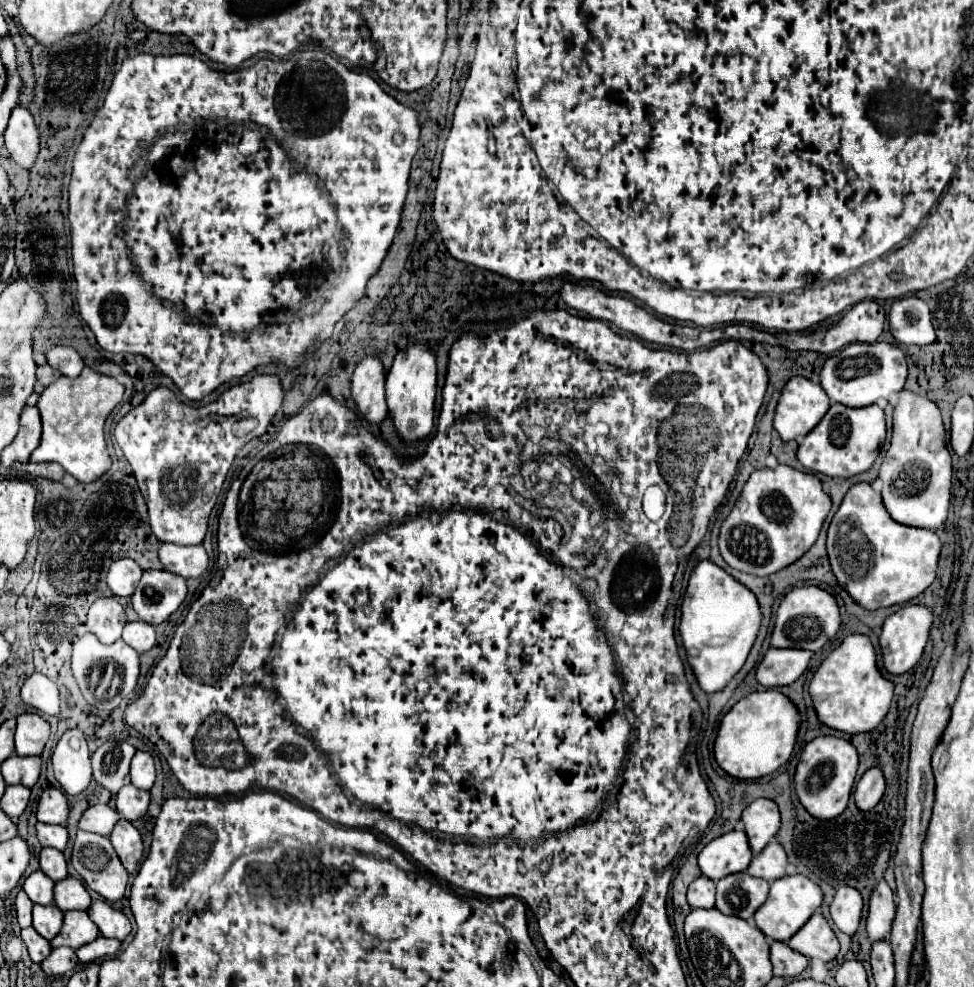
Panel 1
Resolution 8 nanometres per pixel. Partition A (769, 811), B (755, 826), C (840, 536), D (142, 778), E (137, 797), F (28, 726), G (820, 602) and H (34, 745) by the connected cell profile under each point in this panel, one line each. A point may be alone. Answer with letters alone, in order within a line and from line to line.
A B
C
D
E
F H
G

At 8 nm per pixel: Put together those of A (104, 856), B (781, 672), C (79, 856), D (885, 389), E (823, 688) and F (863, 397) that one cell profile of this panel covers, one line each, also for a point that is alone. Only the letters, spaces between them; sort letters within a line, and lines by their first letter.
A C
B
D F
E

